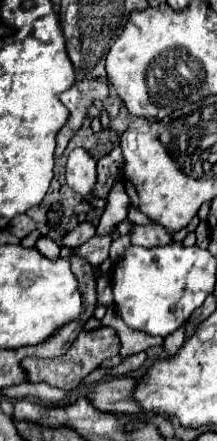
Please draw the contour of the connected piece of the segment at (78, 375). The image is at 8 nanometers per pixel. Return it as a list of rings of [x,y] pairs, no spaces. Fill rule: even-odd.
[[[98,328],[90,332],[80,332],[80,336],[74,340],[72,348],[60,356],[60,358],[26,358],[22,362],[28,380],[32,382],[46,382],[50,386],[62,388],[62,390],[72,390],[76,388],[92,370],[96,370],[106,358],[114,358],[120,352],[120,338],[114,328]]]

